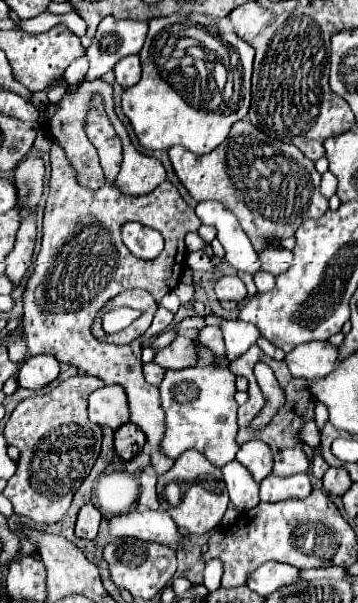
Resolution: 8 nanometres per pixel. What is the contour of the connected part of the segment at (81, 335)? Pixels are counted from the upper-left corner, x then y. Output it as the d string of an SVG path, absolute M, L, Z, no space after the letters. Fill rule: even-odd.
M52 143L50 149L50 163L52 163L52 177L50 177L50 195L46 201L44 211L44 229L42 229L42 249L34 261L34 271L26 281L26 289L22 295L24 303L24 335L26 335L27 353L40 355L48 353L54 355L60 363L70 363L78 371L100 377L106 385L120 385L126 391L128 407L130 407L130 421L136 423L146 439L148 449L152 451L152 467L158 475L166 473L172 467L172 459L158 455L158 439L162 439L162 409L160 409L160 395L158 387L146 383L142 375L142 343L148 337L156 337L162 333L170 321L172 313L164 311L160 299L170 293L184 269L186 247L184 237L190 231L196 231L202 223L196 219L194 209L180 197L178 189L164 181L158 189L142 197L120 197L120 191L110 189L86 189L78 185L76 171L70 165L64 149L60 143ZM128 221L138 221L146 227L158 229L164 237L164 251L152 259L142 261L134 257L126 245L122 243L122 225ZM126 289L146 289L152 293L154 301L158 303L158 311L150 329L126 345L102 343L92 335L92 321L96 319L98 311L118 293Z

